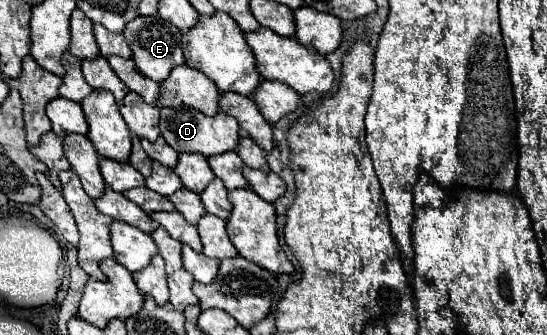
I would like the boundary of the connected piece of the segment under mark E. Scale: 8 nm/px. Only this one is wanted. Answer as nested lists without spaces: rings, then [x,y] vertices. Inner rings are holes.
[[[137,16],[125,26],[123,36],[133,50],[133,60],[137,64],[137,70],[155,82],[161,82],[163,78],[167,78],[175,66],[185,64],[183,50],[181,50],[181,38],[183,38],[181,30],[161,20],[159,16]]]

